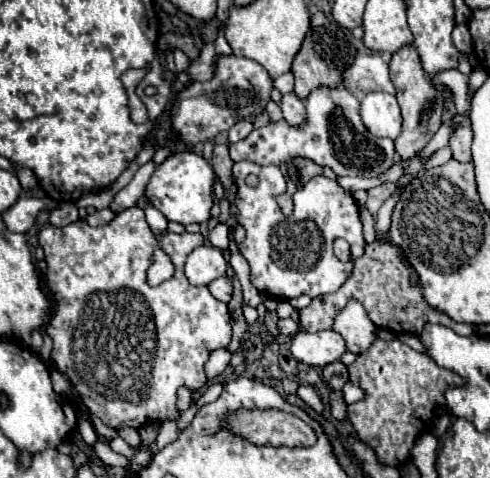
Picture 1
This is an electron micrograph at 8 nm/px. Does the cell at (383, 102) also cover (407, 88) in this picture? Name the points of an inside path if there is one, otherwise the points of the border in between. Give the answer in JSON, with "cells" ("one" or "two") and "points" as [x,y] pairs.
{"cells":"two","points":[[394,140],[396,140],[400,136],[400,133],[402,132],[403,123],[400,105],[398,105],[398,100],[396,99],[396,96]]}

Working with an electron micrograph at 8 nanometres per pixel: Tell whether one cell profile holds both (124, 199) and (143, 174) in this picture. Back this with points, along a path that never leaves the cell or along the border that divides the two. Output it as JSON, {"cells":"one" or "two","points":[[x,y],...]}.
{"cells":"one","points":[[137,190]]}

